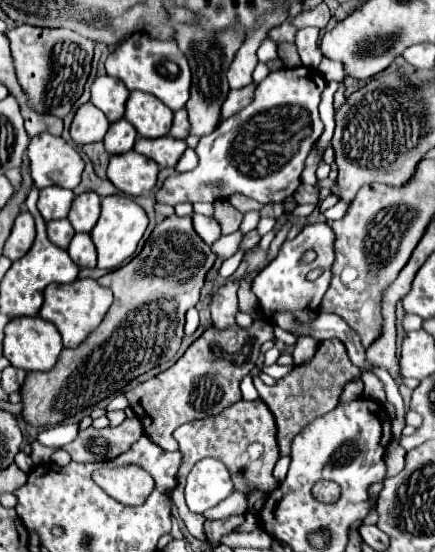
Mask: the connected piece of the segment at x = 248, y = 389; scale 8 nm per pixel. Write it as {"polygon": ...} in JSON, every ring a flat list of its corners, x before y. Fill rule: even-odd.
{"polygon":[[247,375,243,381,241,381,241,393,243,393,243,399,257,399,257,389,253,385,253,377]]}

